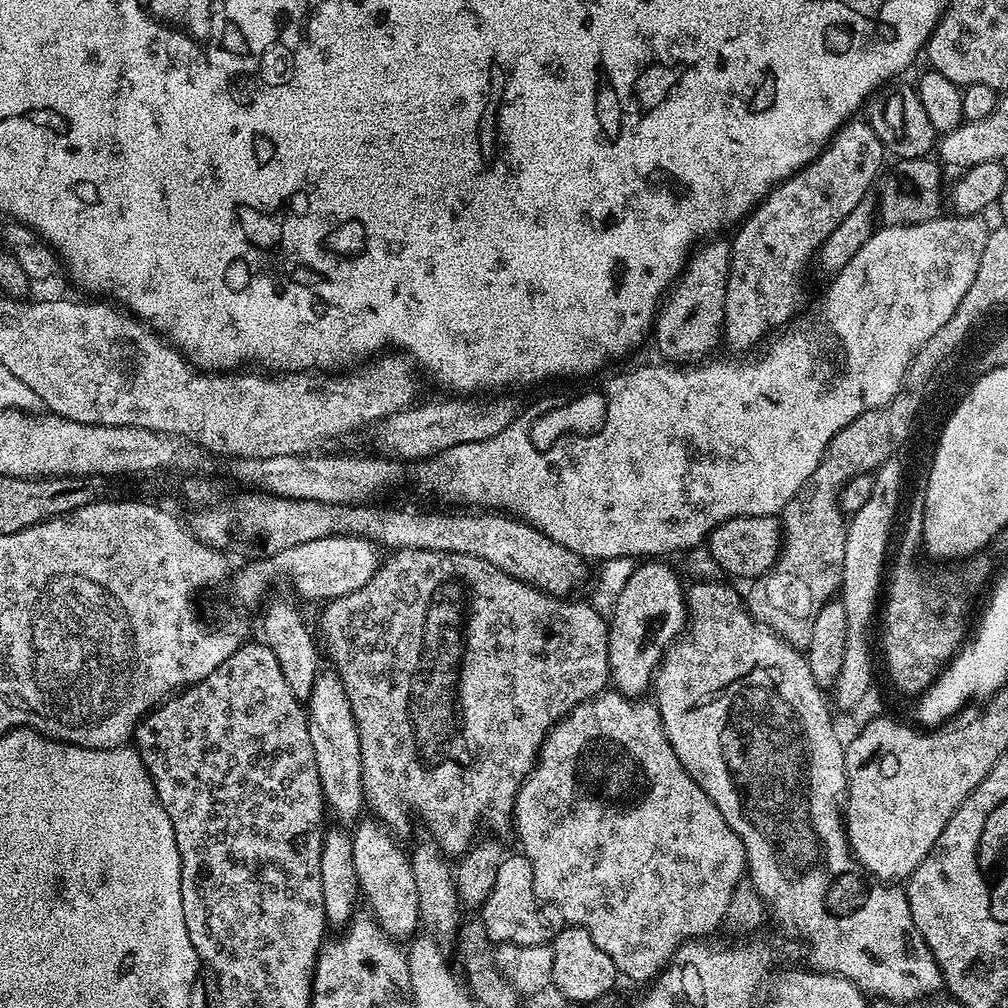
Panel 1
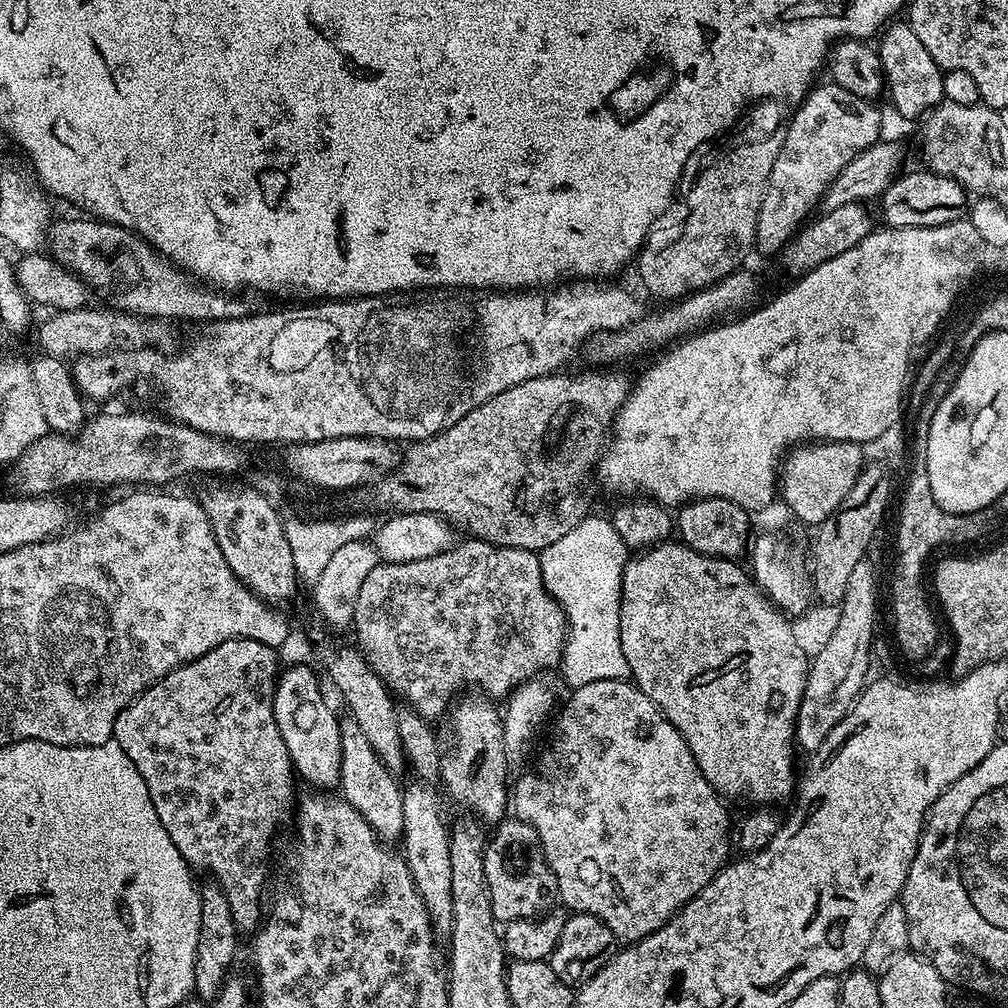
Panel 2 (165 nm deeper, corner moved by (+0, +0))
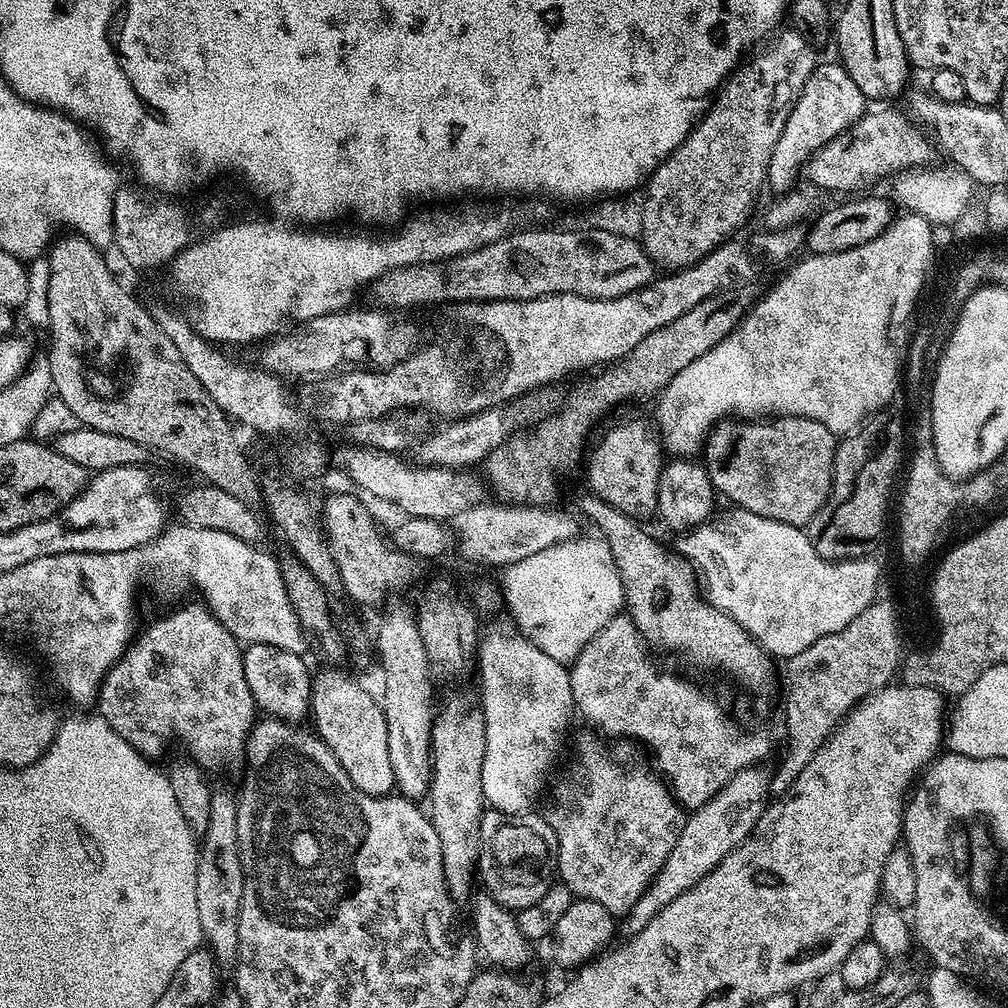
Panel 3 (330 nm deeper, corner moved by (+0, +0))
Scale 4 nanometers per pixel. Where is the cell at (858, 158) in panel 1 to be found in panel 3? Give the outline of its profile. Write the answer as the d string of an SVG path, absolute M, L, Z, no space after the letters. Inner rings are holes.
M817 63L794 110L790 110L790 118L786 118L786 126L782 126L782 135L778 137L778 143L774 145L774 154L768 167L767 187L772 187L773 193L776 194L793 191L797 187L796 175L801 175L808 159L818 150L822 150L826 142L838 138L838 134L854 126L854 122L862 119L865 111L866 101L862 90L854 86L854 78L846 74L843 64Z

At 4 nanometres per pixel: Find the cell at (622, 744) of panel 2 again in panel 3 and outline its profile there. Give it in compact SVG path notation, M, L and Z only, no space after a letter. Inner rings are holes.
M584 752L580 760L565 770L548 800L546 819L558 838L559 879L571 890L573 897L602 902L602 906L617 918L627 914L650 887L658 870L662 870L670 850L674 850L674 842L678 842L678 834L682 834L686 819L685 809L676 803L667 783L649 772L631 772L600 752Z

